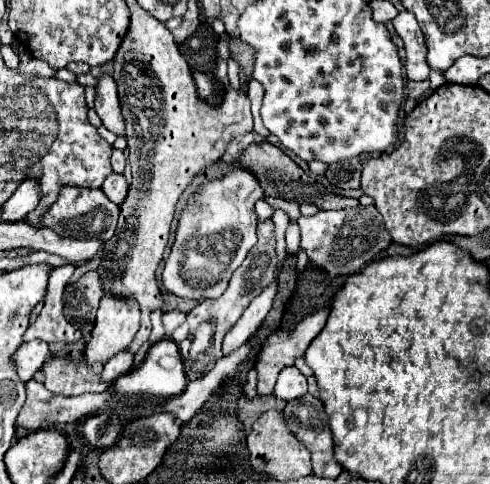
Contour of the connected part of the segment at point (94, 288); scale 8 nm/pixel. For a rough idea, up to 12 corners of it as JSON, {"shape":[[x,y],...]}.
{"shape":[[97,272],[65,288],[65,318],[89,340],[103,296]]}

